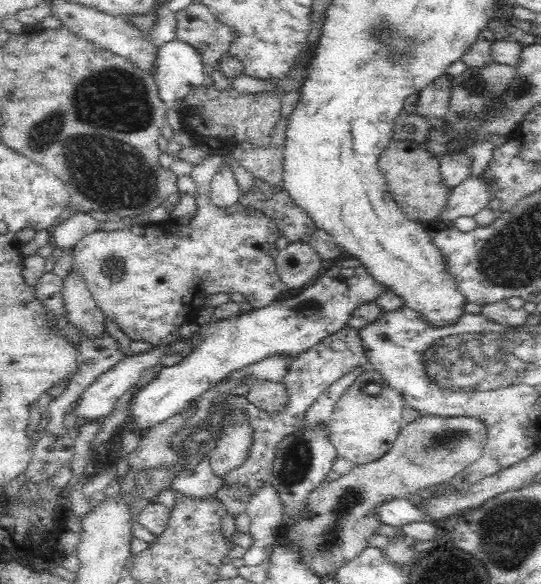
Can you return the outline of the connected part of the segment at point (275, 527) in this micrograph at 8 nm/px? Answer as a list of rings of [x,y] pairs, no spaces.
[[[268,483],[255,490],[245,511],[251,522],[249,534],[254,541],[243,559],[246,565],[256,567],[268,557],[266,546],[273,545],[280,535],[283,508],[276,490]]]

